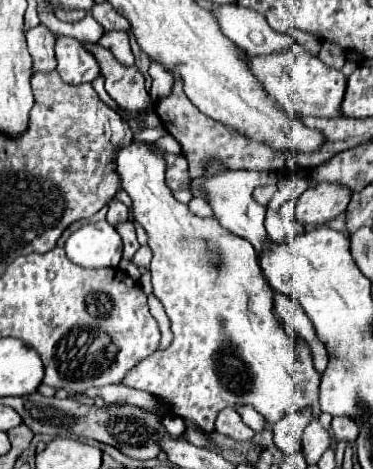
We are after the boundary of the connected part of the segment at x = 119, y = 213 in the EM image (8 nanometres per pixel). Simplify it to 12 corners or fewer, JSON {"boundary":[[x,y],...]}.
{"boundary":[[119,199],[109,201],[107,221],[127,221],[129,209]]}

